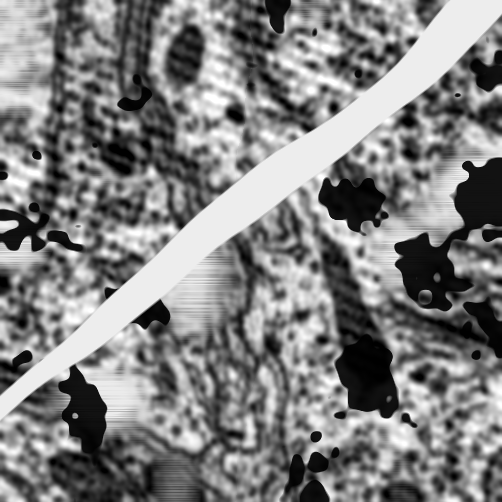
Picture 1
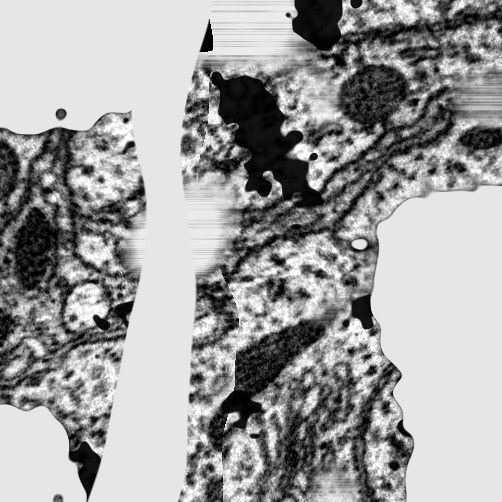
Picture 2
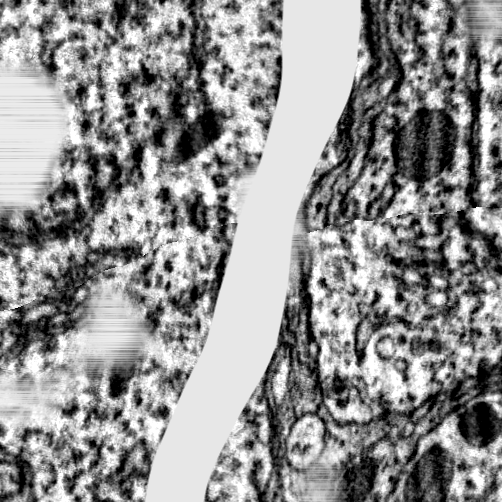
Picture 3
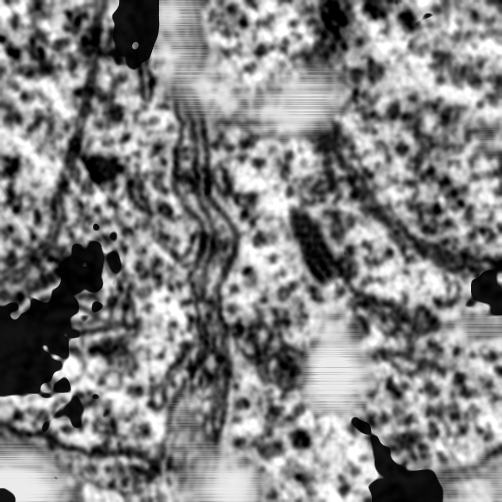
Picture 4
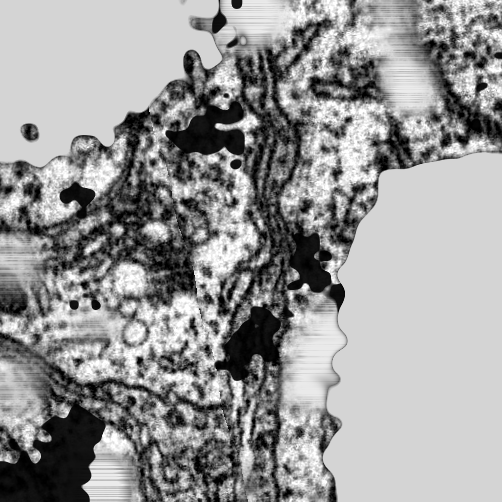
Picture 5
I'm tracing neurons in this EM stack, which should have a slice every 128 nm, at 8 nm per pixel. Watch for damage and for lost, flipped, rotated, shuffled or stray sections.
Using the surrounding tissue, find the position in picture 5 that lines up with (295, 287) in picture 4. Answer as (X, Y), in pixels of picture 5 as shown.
(352, 185)

